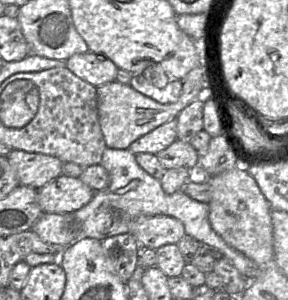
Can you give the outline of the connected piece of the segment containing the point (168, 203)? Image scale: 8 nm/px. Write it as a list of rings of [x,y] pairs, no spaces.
[[[106,147],[100,164],[107,170],[110,177],[109,186],[96,191],[91,201],[75,211],[73,216],[80,225],[80,237],[94,238],[99,241],[118,234],[128,233],[132,224],[141,216],[166,215],[174,217],[184,225],[185,234],[193,237],[201,245],[216,248],[228,258],[241,275],[248,281],[254,281],[261,276],[261,268],[249,257],[228,245],[218,235],[209,222],[209,206],[190,198],[179,190],[173,194],[166,194],[160,180],[149,175],[141,168],[129,149],[111,149]]]

